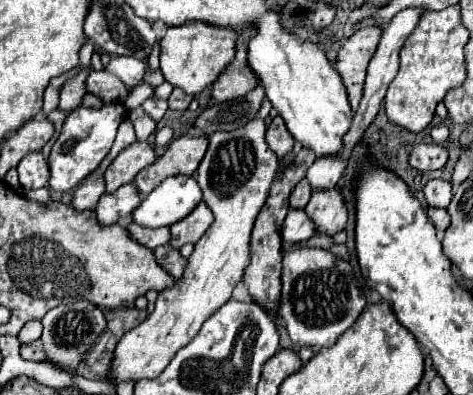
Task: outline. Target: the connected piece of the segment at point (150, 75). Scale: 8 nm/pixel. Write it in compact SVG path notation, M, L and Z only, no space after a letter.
M145 60L145 78L143 78L143 82L153 86L153 88L157 88L159 84L165 82L165 78L163 78L163 74L159 70L151 70L149 68L149 60Z

